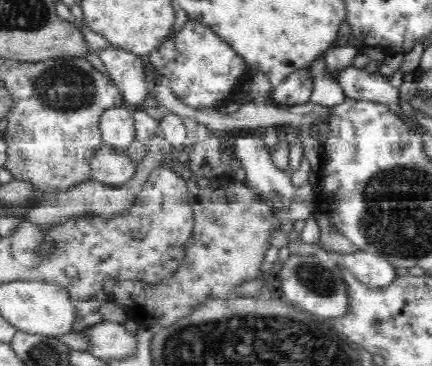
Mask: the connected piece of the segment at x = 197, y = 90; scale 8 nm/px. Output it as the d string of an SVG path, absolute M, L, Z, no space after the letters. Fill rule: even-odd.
M189 19L175 34L169 34L160 47L144 58L167 80L178 100L196 109L213 109L218 103L233 98L248 70L241 56L225 40L206 24L193 19Z

